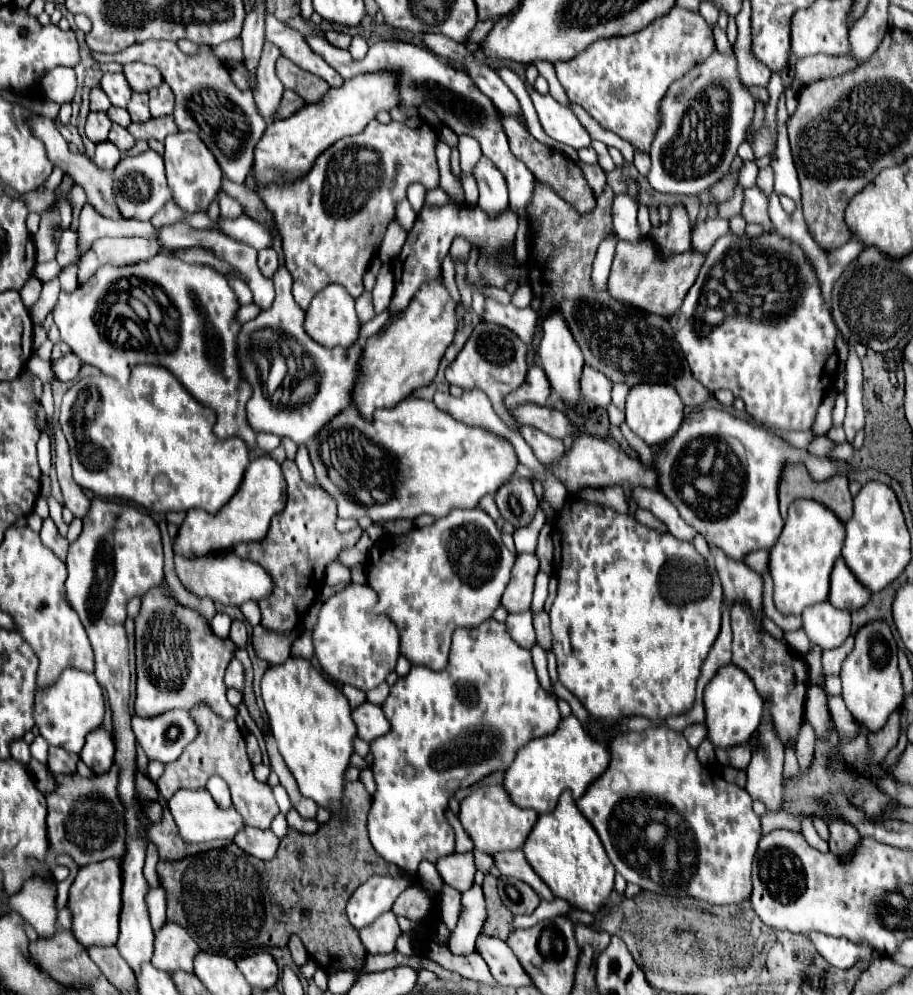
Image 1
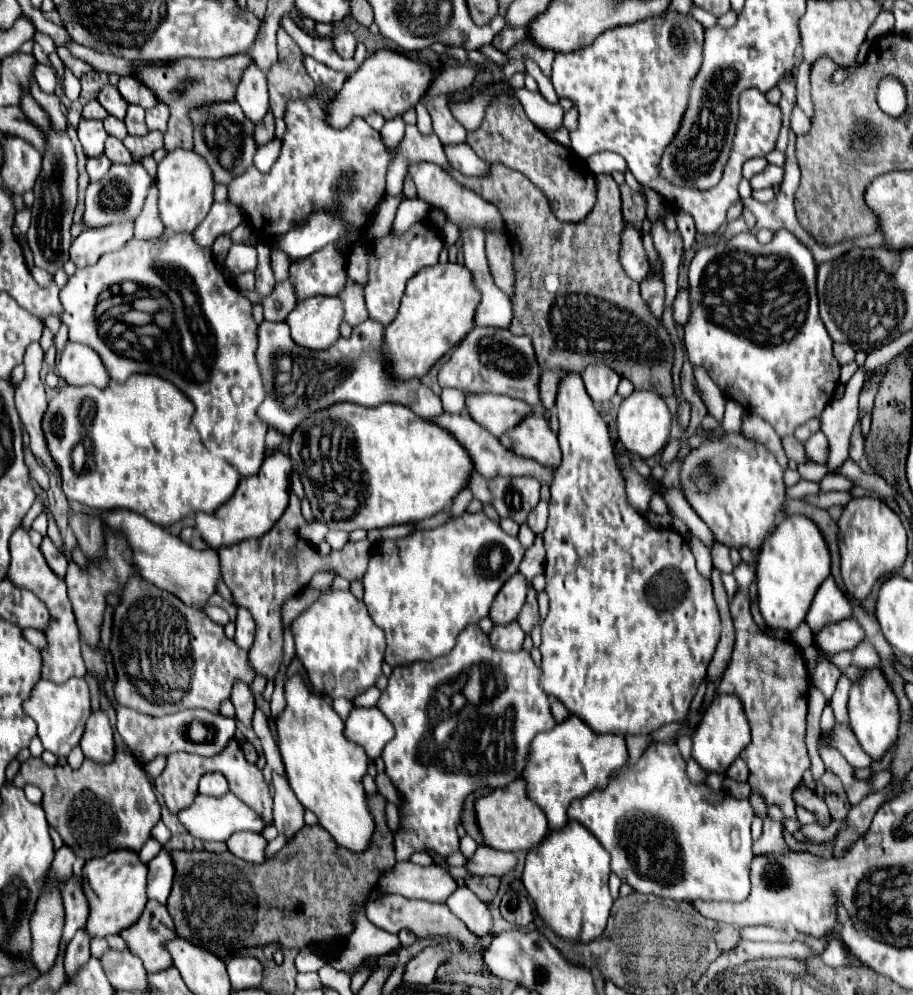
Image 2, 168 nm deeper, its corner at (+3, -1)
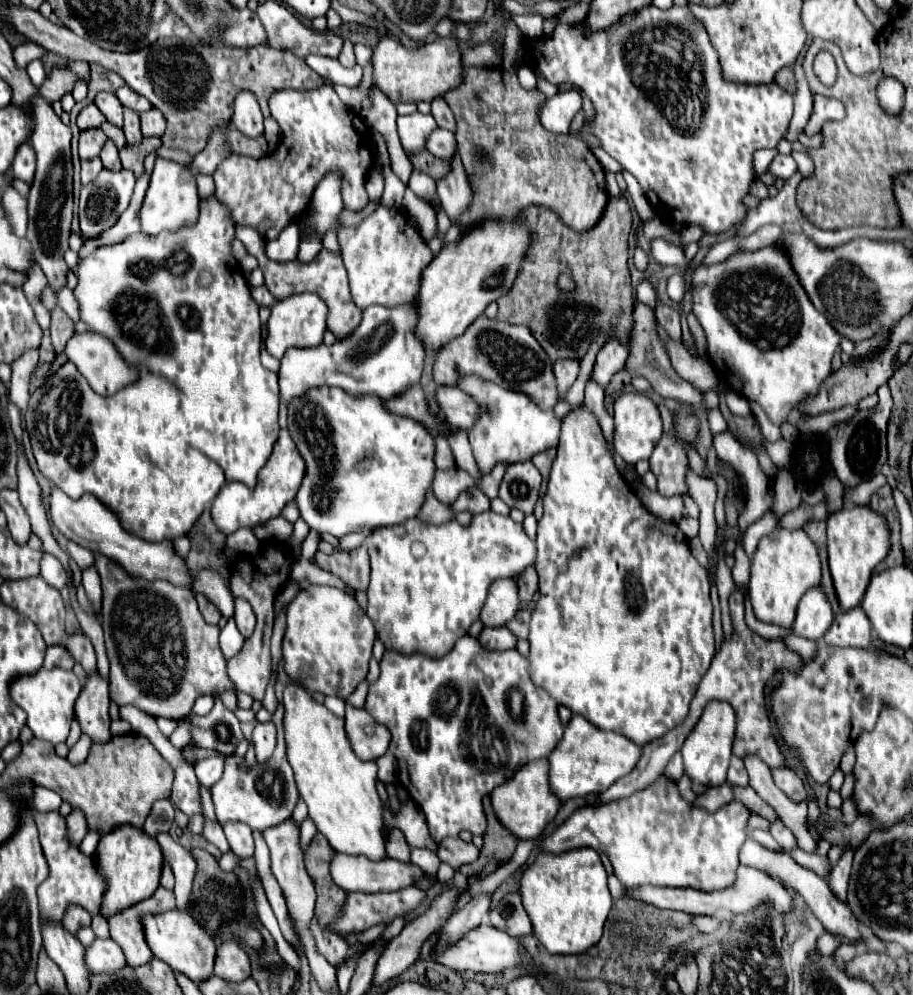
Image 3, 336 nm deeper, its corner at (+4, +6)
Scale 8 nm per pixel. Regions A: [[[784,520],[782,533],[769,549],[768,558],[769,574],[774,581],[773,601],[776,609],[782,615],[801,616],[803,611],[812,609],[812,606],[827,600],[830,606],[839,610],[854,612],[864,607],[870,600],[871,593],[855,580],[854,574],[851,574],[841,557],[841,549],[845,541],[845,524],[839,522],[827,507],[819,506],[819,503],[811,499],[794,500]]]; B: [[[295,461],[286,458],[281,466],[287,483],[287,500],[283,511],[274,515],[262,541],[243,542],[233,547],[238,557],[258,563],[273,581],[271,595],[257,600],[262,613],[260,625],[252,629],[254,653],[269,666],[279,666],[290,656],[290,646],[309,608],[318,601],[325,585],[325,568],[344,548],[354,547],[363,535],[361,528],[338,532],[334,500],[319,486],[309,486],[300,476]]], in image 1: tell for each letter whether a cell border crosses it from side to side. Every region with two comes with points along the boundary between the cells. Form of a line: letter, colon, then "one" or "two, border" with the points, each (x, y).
A: two, border (840, 557), (833, 563), (830, 571), (827, 599)
B: two, border (259, 625), (278, 633), (289, 634), (292, 631), (294, 632)

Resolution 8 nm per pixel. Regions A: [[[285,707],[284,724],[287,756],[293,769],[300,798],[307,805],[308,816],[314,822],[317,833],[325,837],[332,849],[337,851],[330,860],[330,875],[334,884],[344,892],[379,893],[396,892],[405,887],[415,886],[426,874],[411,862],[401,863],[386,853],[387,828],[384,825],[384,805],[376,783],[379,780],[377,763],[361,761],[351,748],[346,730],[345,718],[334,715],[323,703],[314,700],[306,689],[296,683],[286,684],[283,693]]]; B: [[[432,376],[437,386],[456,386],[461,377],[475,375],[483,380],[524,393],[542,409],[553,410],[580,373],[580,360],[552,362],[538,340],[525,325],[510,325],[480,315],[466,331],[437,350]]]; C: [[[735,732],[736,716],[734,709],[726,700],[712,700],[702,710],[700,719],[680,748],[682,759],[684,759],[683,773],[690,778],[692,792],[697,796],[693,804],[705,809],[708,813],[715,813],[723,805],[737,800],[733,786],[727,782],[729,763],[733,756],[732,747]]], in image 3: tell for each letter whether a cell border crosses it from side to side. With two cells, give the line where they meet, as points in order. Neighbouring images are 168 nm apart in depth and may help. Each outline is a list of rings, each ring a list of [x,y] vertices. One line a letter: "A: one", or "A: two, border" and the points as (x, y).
A: two, border (336, 852), (354, 855), (361, 854), (371, 860), (388, 858)
B: two, border (553, 362), (554, 380), (558, 392), (563, 397)
C: two, border (726, 782), (711, 786), (697, 796)

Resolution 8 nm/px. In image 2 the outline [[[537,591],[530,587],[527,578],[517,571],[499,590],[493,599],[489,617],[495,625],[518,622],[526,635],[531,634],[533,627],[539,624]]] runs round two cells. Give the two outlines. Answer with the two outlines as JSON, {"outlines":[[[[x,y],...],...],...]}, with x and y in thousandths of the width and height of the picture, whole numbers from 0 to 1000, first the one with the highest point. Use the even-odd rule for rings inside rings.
{"outlines":[[[[570,574],[560,579],[560,582],[555,582],[540,602],[537,611],[536,620],[542,628],[566,624],[575,608],[578,592],[581,592],[581,586]]],[[[581,590],[581,592],[578,592],[575,608],[566,621],[566,625],[570,627],[570,630],[574,633],[576,638],[582,637],[584,630],[594,625],[590,620],[588,599],[588,594],[586,594],[584,590]]]]}

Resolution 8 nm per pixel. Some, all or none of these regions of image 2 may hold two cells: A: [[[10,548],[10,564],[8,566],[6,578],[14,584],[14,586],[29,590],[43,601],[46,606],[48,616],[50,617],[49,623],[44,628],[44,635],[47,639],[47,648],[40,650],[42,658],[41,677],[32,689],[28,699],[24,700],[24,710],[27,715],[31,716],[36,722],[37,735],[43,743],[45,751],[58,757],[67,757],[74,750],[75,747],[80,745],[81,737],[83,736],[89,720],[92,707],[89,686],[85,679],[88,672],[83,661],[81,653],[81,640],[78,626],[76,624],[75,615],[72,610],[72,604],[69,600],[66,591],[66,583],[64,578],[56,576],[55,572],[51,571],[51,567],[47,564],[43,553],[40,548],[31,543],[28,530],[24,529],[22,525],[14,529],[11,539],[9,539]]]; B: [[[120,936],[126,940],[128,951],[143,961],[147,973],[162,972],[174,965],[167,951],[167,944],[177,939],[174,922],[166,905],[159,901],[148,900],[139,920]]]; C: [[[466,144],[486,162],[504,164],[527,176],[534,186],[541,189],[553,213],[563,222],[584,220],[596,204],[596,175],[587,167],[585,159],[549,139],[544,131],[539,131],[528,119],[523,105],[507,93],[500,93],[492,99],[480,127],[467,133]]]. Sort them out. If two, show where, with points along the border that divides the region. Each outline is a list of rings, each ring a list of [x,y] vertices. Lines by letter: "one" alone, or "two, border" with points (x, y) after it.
A: two, border (84, 677), (72, 676), (60, 683), (46, 678), (42, 679)
B: one
C: one

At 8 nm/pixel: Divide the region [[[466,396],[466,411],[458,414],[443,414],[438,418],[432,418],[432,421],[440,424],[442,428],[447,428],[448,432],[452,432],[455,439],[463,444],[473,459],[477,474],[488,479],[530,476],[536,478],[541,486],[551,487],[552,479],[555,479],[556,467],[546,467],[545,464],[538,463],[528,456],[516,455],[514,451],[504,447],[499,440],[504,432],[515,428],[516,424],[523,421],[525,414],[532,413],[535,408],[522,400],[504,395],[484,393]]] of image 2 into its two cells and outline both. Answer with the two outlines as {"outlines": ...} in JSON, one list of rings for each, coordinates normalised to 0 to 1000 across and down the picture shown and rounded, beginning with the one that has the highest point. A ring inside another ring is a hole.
{"outlines":[[[[530,395],[510,398],[513,417],[544,440],[564,430],[575,416],[586,411],[572,402],[552,397]]],[[[513,413],[498,416],[485,416],[480,420],[473,420],[478,426],[482,426],[484,430],[490,430],[491,434],[495,434],[498,441],[507,446],[509,451],[514,454],[522,476],[531,478],[531,480],[544,479],[566,479],[566,478],[581,478],[587,480],[593,488],[604,489],[605,481],[608,481],[609,469],[598,469],[597,466],[589,465],[578,458],[565,457],[565,455],[558,450],[552,449],[548,445],[547,440],[535,434],[530,428],[520,425],[520,422],[513,417]]]]}

